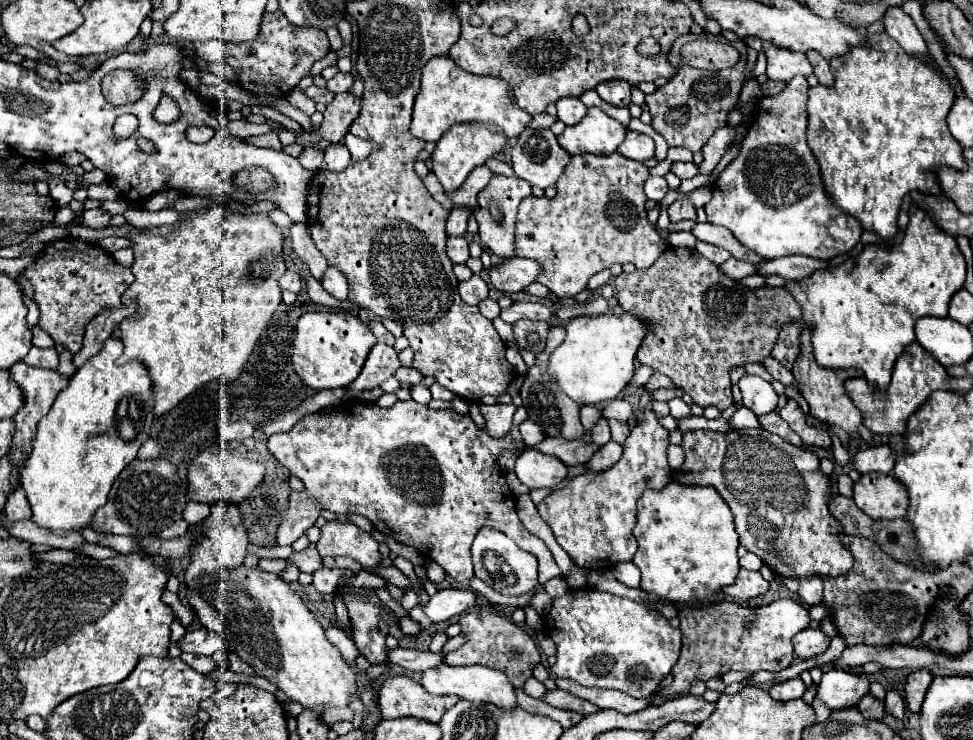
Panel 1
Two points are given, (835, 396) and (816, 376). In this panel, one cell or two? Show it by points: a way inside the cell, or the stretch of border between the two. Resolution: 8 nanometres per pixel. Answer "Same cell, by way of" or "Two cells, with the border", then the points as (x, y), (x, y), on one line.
Same cell, by way of (824, 391)

